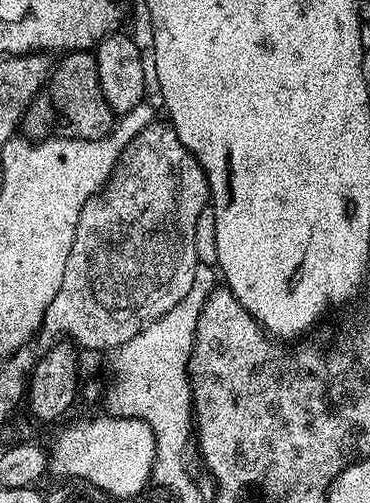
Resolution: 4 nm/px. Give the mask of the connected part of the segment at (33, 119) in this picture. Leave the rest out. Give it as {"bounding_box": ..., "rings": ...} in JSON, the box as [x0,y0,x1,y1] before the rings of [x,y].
{"bounding_box":[21,50,113,142],"rings":[[[71,50],[66,53],[63,61],[54,65],[53,71],[46,84],[40,88],[35,100],[28,106],[23,115],[21,128],[32,141],[38,142],[54,137],[58,128],[63,128],[62,135],[67,138],[80,140],[98,140],[100,136],[108,136],[113,131],[113,113],[109,102],[105,102],[105,94],[101,94],[101,82],[97,74],[94,55],[87,50]]]}

